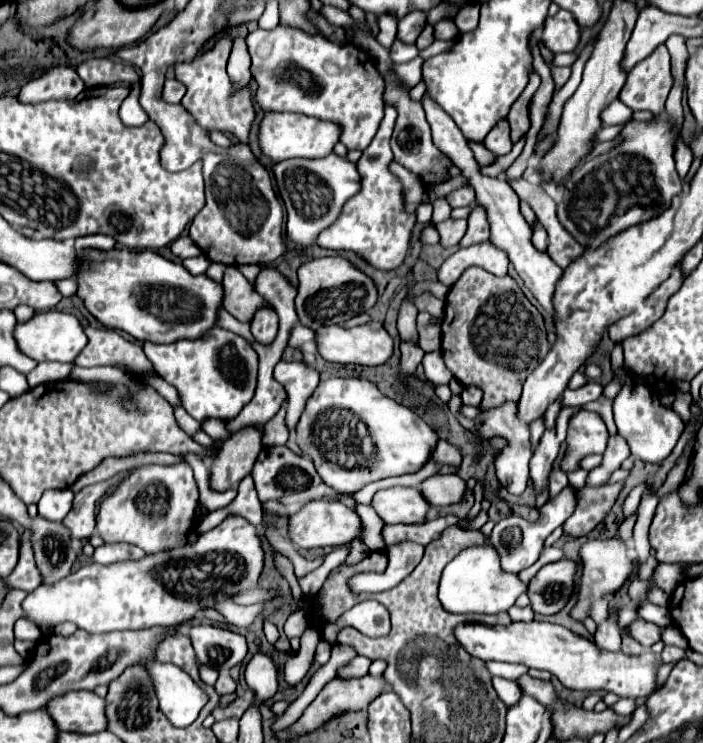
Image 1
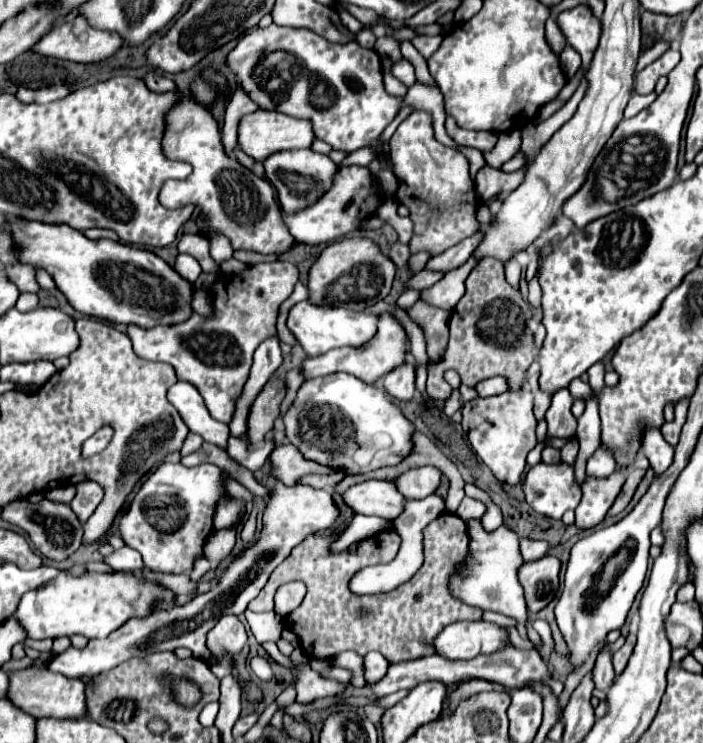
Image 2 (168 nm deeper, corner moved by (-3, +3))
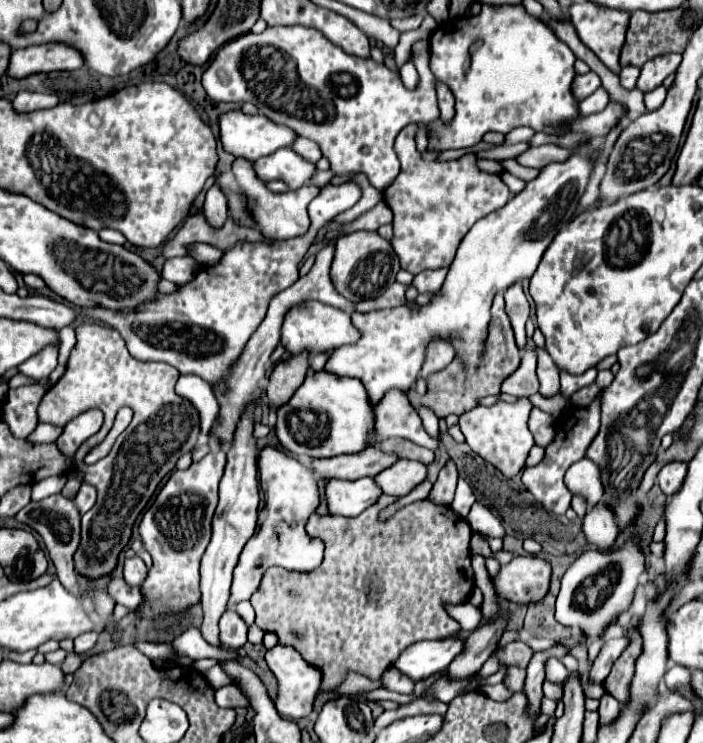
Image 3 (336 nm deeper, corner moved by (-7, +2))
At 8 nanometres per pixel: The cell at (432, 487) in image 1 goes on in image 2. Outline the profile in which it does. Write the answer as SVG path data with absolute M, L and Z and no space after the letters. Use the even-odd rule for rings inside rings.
M436 467L410 469L396 479L398 491L406 499L422 499L430 493L436 493L440 483L442 483L442 471Z

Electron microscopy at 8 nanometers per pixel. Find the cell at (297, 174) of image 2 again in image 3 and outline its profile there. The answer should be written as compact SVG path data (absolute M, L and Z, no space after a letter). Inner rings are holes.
M292 148L276 150L274 154L260 158L252 164L256 176L262 182L270 180L282 180L290 186L290 190L296 190L304 184L308 184L310 176L316 172L314 164L306 162L302 156L298 156Z

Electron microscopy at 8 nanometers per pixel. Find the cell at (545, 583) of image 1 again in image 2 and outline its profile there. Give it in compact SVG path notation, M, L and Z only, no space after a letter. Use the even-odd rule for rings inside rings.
M546 555L534 563L524 563L518 571L518 579L522 581L526 605L532 613L544 609L558 593L558 575L560 575L560 559Z

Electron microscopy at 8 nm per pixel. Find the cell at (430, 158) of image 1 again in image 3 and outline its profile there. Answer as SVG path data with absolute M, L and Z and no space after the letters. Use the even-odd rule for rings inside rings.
M414 124L398 134L394 152L402 166L398 178L384 190L384 202L394 214L392 248L398 254L402 268L410 274L450 266L456 248L474 222L502 208L510 200L508 186L496 178L496 174L480 172L474 154L448 162L424 162L416 150L414 134Z

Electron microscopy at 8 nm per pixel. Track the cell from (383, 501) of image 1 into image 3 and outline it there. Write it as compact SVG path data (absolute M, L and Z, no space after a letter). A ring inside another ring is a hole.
M360 478L360 480L326 480L324 496L326 506L330 514L338 516L358 516L364 512L372 502L380 498L382 490L374 484L372 478Z

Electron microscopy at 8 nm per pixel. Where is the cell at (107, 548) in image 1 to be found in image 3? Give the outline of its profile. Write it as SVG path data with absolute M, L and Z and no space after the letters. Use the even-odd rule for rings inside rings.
M138 556L128 558L124 562L124 580L130 586L142 586L142 582L146 580L146 574L148 574L148 568L146 568L146 564Z

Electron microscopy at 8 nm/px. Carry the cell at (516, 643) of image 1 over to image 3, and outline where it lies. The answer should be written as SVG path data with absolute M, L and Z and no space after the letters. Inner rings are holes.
M454 638L418 642L408 646L408 650L400 654L392 668L406 674L410 680L418 682L446 670L448 664L462 652L462 648L464 642Z

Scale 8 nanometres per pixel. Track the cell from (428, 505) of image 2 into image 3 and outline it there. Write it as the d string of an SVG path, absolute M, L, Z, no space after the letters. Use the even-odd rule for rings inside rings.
M448 460L446 466L440 470L438 480L436 480L428 500L438 502L438 504L452 504L456 482L458 482L458 468L456 468L454 460Z

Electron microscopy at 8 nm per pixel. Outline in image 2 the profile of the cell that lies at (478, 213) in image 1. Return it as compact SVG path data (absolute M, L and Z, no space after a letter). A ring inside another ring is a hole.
M480 229L478 233L462 239L460 245L454 245L454 247L446 249L446 253L434 255L428 261L426 267L428 269L434 269L434 271L448 271L448 269L456 269L456 267L464 265L468 261L468 257L474 253L474 249L478 247L478 241L482 241L482 233L486 233L486 231Z

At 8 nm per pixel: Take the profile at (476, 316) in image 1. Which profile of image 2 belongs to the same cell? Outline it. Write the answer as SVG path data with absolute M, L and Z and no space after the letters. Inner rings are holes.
M486 257L478 267L472 269L472 273L466 279L466 293L458 301L458 305L452 311L450 317L450 341L448 341L448 351L444 353L444 359L428 369L426 381L426 392L432 399L447 399L452 391L452 387L444 379L444 371L454 369L458 371L460 379L464 385L474 387L478 381L502 375L508 379L510 389L518 391L526 383L526 373L530 365L536 361L536 345L534 337L526 335L526 321L532 319L532 307L526 303L522 293L514 287L508 285L504 277L504 267L500 261L494 261L492 257Z

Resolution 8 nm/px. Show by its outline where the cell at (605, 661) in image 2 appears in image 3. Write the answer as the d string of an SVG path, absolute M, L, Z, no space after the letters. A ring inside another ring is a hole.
M604 694L600 698L598 712L600 712L600 726L606 726L606 724L614 722L614 718L618 718L618 714L622 712L622 708L620 708L620 702L616 698L612 698L610 694Z

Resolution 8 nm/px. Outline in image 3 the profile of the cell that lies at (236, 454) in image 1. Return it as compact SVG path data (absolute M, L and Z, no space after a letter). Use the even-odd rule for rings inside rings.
M294 354L288 360L278 362L274 372L270 374L270 382L266 386L266 396L272 406L282 406L290 400L290 396L304 382L306 372L310 368L310 354Z

